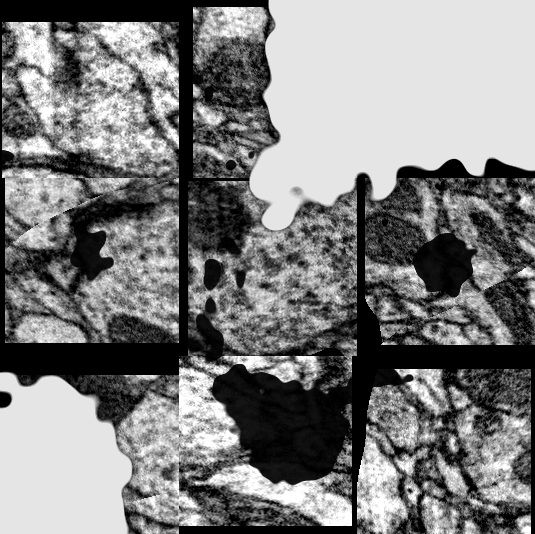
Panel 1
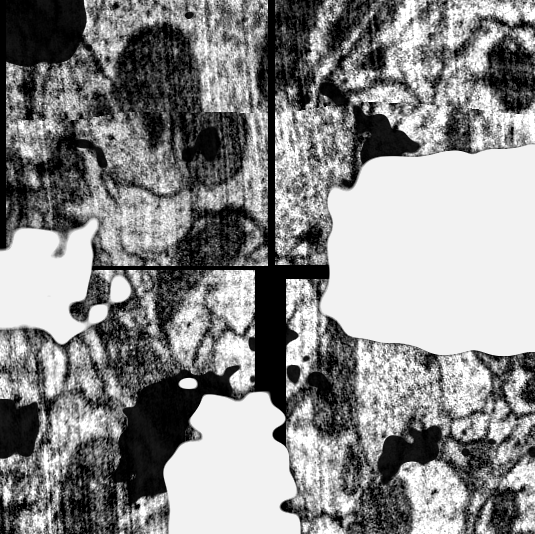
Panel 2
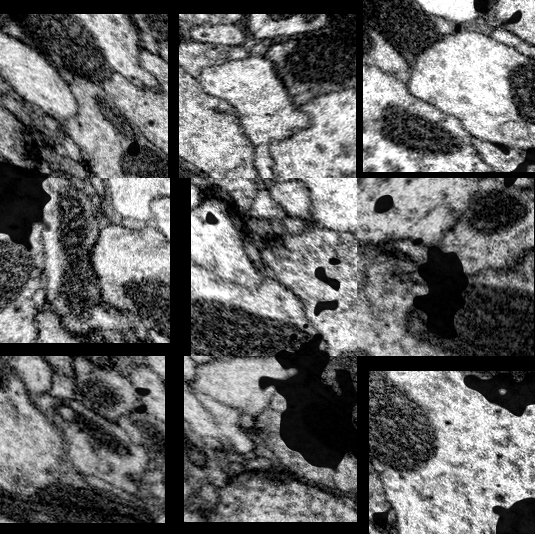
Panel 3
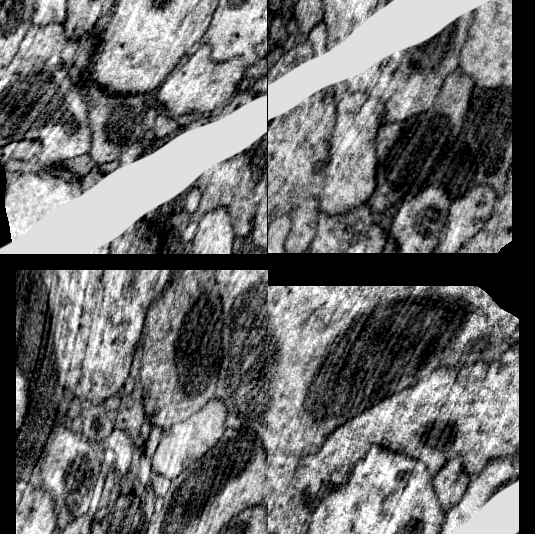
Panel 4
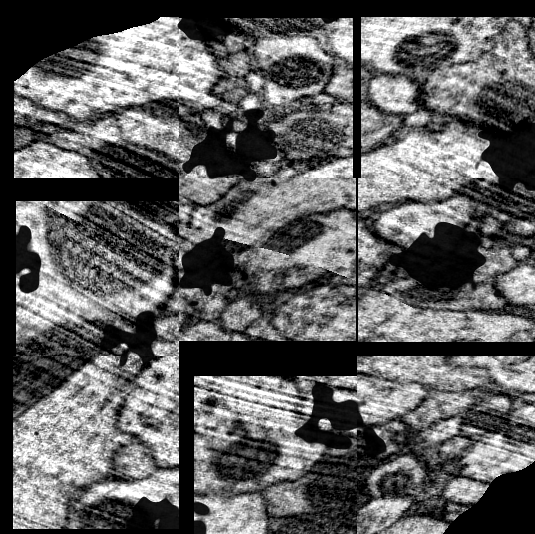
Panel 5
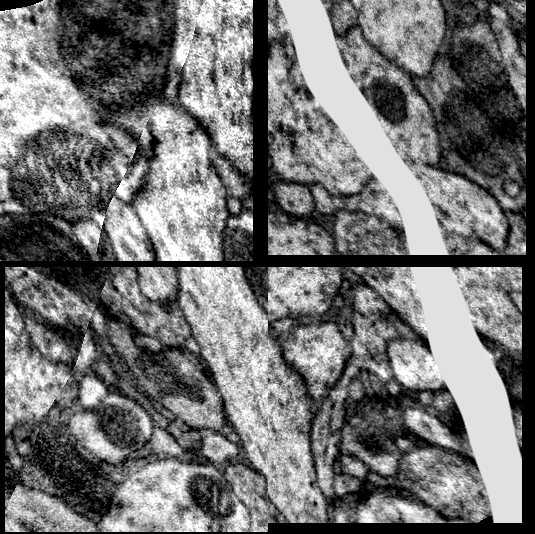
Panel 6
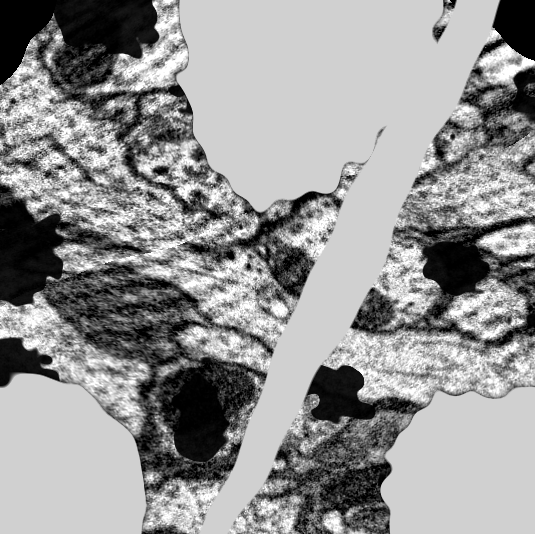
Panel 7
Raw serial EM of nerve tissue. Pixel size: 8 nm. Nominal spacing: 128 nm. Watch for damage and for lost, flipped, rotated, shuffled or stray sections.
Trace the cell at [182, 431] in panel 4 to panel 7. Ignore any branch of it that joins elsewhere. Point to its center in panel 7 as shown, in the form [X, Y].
[223, 346]

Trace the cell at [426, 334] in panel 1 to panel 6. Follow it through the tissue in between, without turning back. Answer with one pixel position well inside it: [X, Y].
[216, 448]

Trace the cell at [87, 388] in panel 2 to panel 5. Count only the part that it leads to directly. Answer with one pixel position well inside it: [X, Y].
[342, 130]

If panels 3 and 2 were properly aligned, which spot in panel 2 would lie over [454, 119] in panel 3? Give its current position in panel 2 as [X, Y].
[485, 139]

